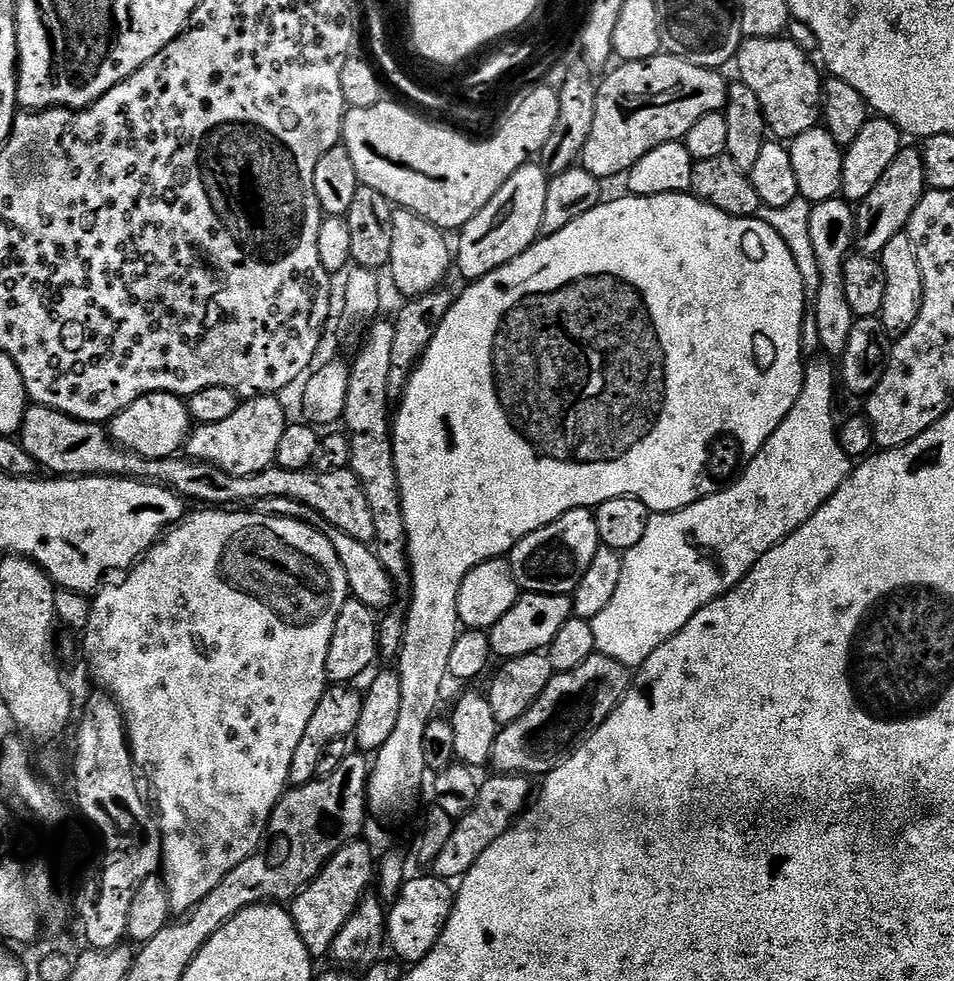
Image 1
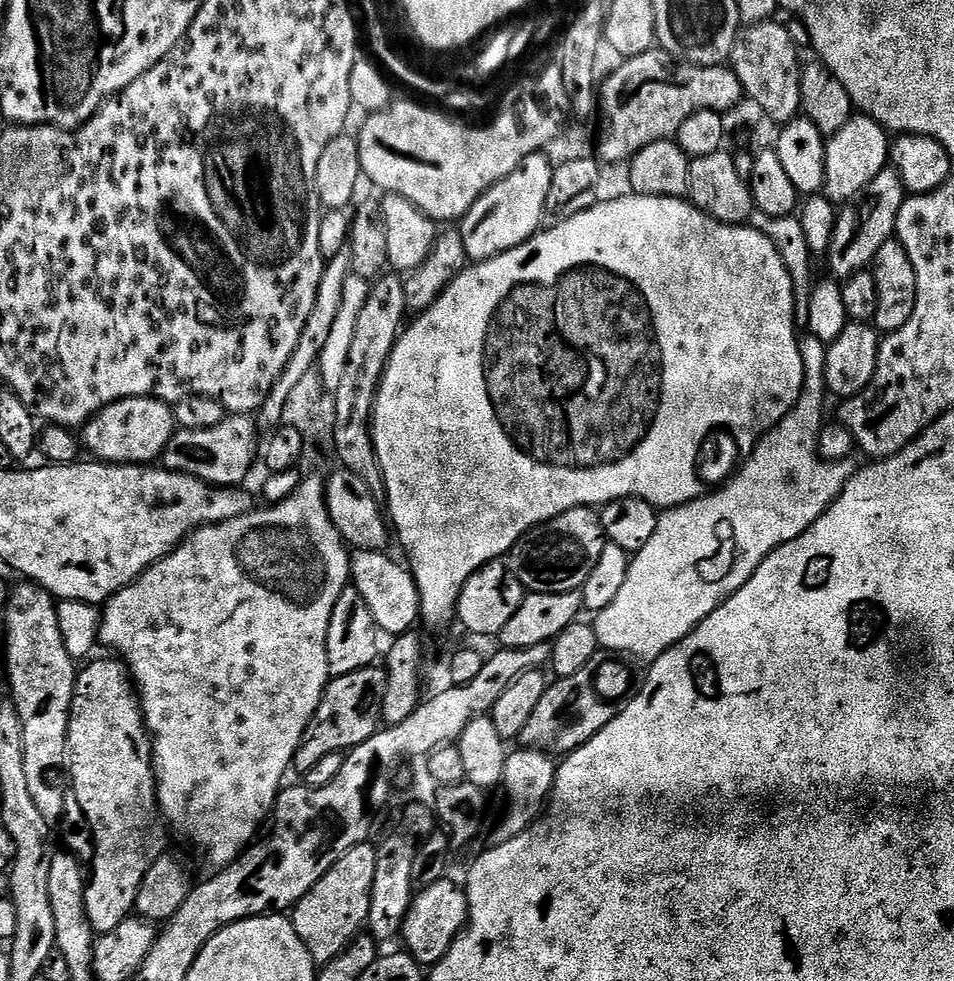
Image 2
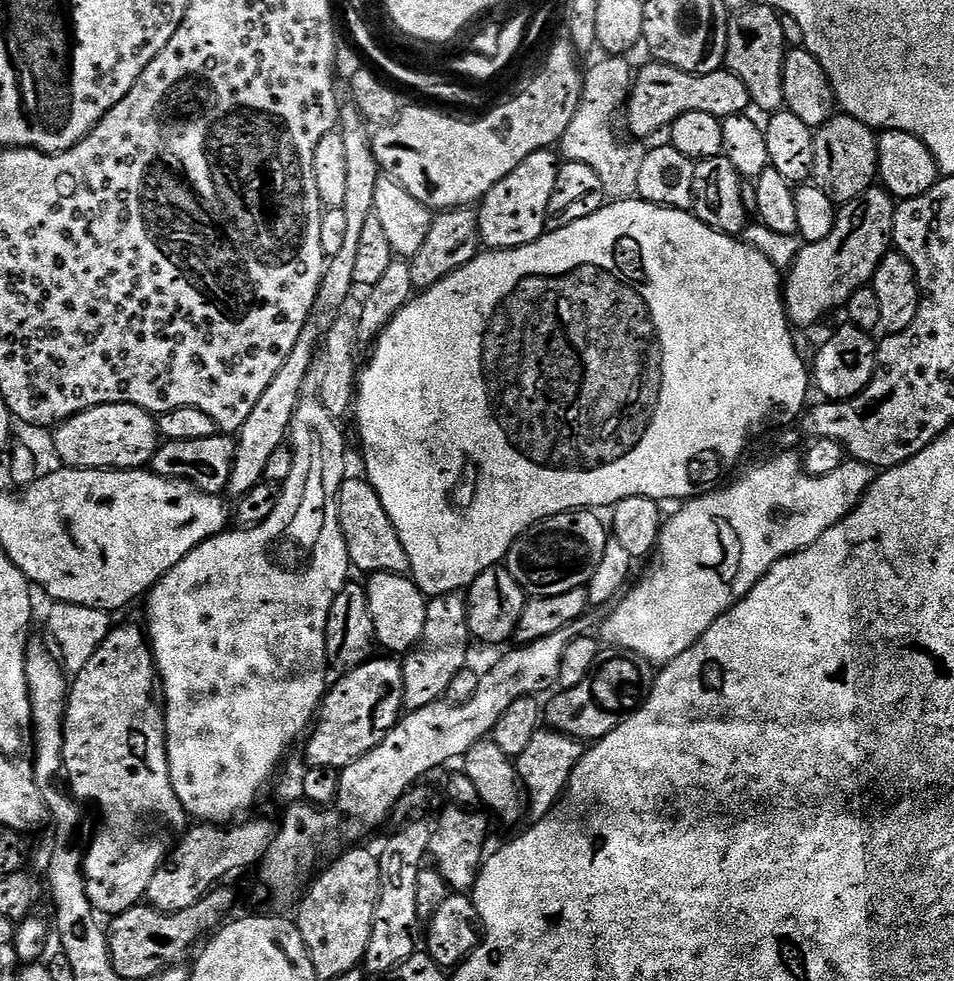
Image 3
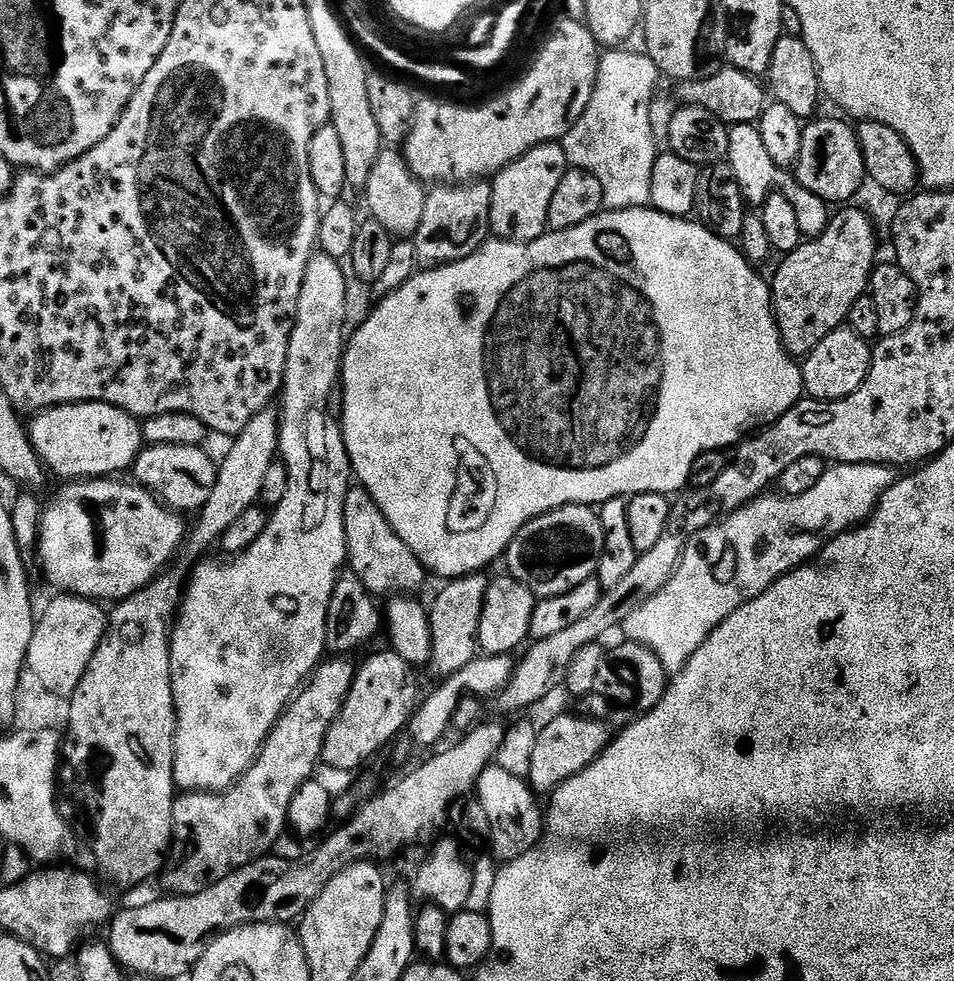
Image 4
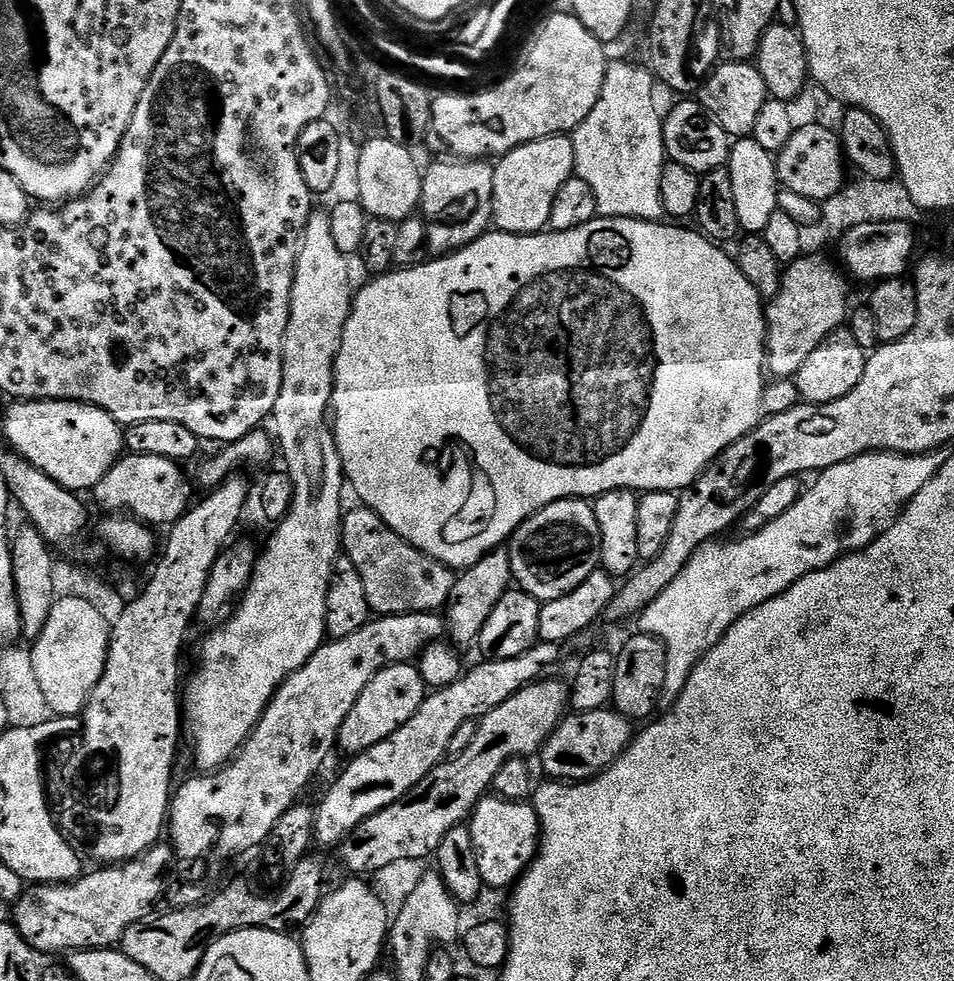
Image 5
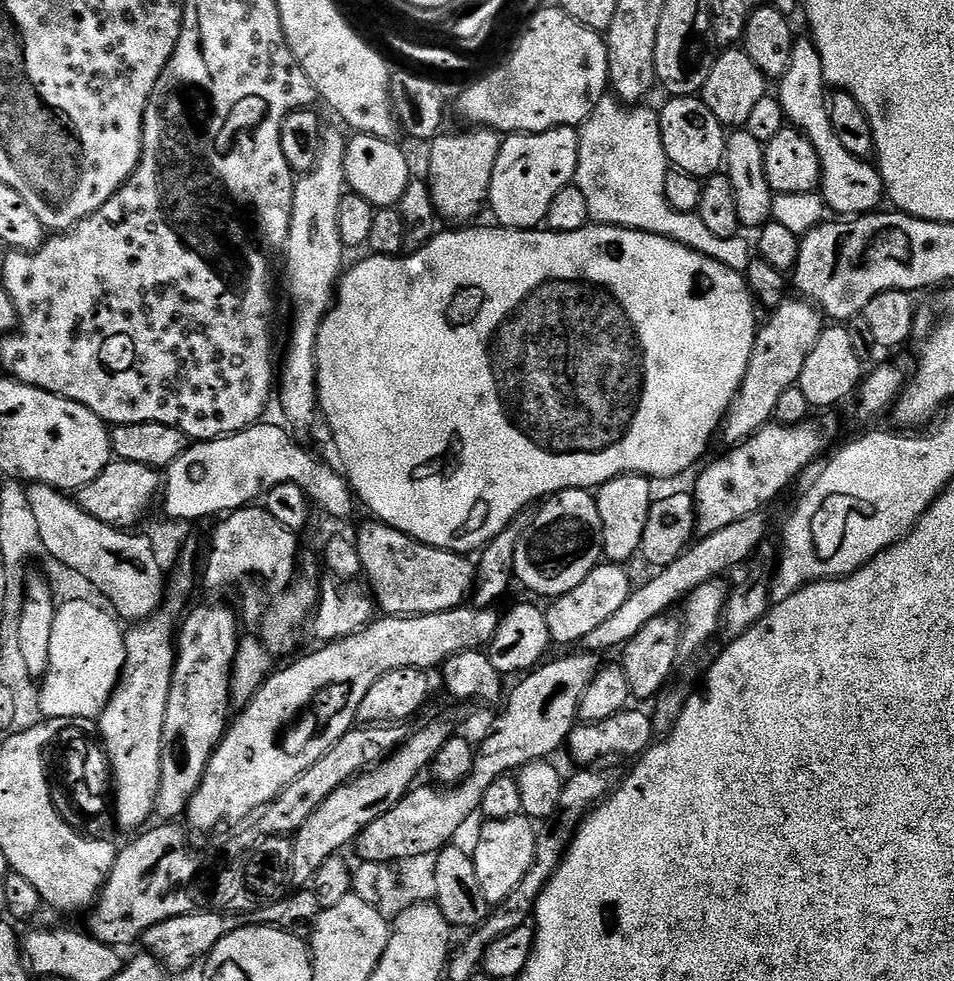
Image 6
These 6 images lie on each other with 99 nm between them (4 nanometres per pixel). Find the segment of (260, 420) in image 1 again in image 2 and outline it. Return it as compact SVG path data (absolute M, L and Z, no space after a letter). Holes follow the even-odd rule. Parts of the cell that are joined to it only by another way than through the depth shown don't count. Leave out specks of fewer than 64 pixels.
M229 415L210 430L177 430L170 438L162 457L169 472L181 472L218 488L234 488L245 483L252 463L258 460L256 424L252 416Z

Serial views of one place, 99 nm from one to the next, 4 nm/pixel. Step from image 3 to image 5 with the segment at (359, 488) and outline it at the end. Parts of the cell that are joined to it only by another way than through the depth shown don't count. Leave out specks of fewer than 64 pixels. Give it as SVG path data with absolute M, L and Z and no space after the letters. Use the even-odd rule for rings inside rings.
M355 507L349 512L347 509L340 522L342 552L350 558L350 562L354 562L358 578L362 578L362 587L366 590L366 602L372 607L373 613L376 616L405 616L407 612L439 613L447 605L457 573L390 530L390 526L386 526L384 519L374 509Z

